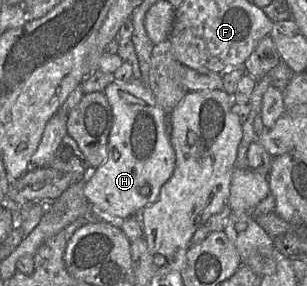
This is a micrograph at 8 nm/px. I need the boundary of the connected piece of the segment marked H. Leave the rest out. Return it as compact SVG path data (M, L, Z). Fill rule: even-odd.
M133 77L129 82L114 81L103 91L112 109L112 127L108 138L106 161L87 176L83 192L95 211L105 213L113 219L137 216L141 226L140 213L144 207L154 203L162 186L170 179L175 168L175 152L165 126L165 112L157 104L148 86Z

